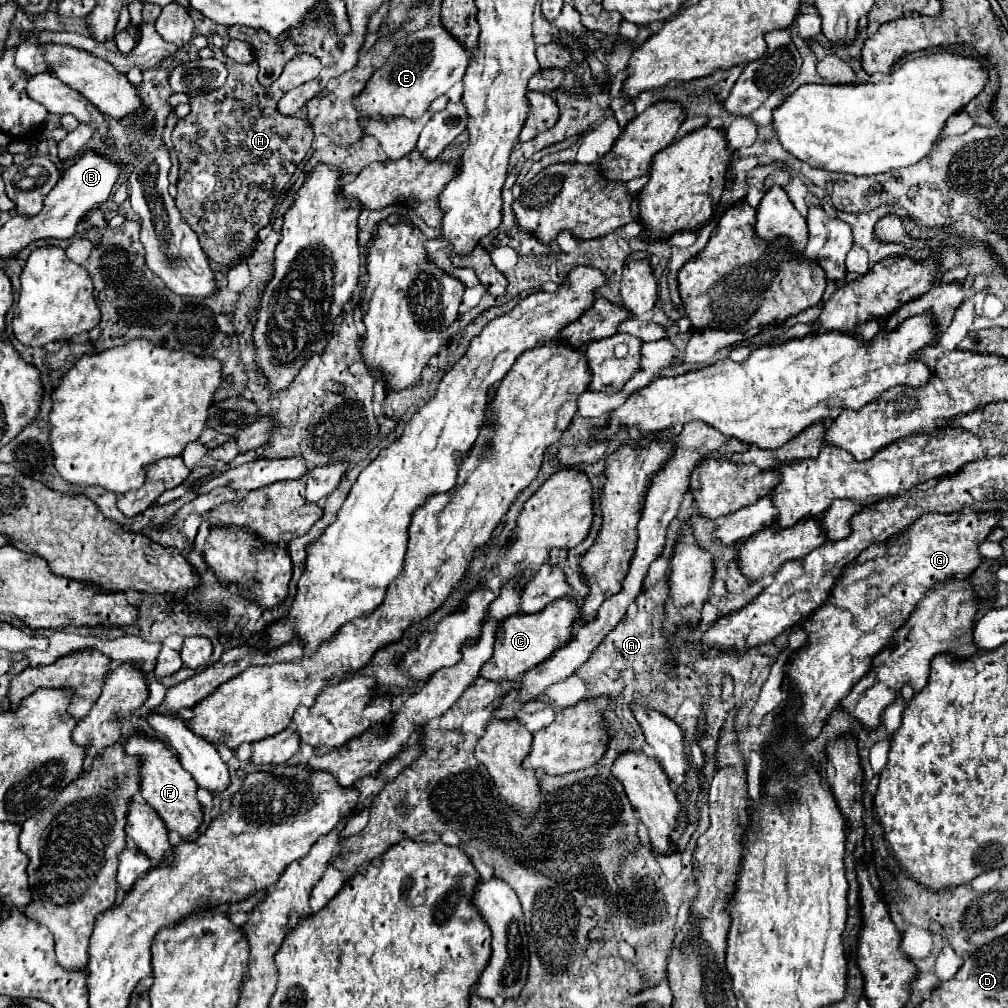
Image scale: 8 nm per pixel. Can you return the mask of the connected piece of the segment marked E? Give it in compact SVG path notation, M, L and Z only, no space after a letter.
M442 23L436 27L424 27L414 33L414 41L410 45L400 45L392 51L386 63L372 73L362 93L352 97L352 103L364 117L382 123L398 117L418 119L428 111L436 97L444 95L464 77L468 61L470 57L466 49L452 35L448 35L448 31L444 31Z

